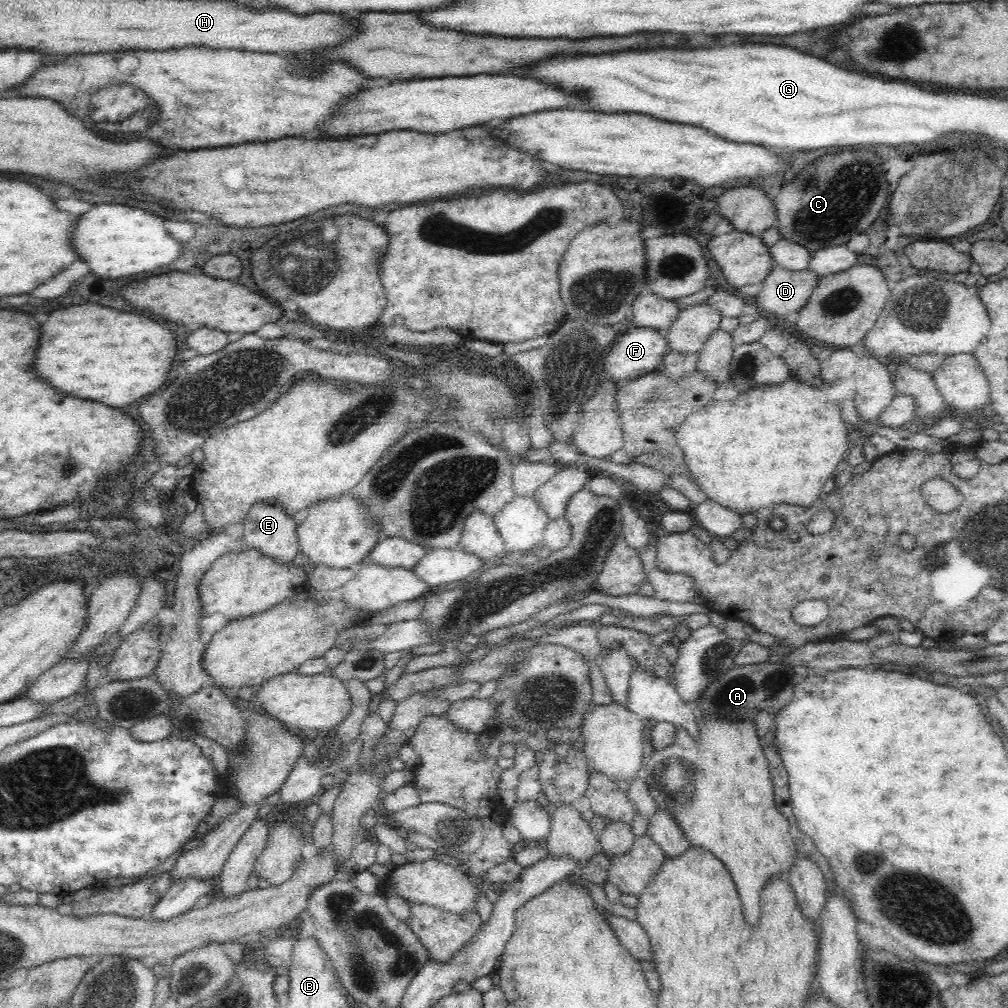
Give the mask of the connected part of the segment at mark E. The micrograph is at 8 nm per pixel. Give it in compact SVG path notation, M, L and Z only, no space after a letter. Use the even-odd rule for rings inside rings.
M257 502L250 507L248 516L243 520L244 542L246 548L260 550L265 556L280 563L292 563L299 551L296 522L280 503Z

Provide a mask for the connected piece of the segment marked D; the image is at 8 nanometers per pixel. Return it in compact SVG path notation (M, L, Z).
M774 266L763 280L761 291L754 300L764 308L764 315L784 319L787 314L798 312L808 302L820 279L818 273L810 269L791 271Z

